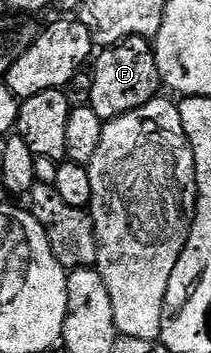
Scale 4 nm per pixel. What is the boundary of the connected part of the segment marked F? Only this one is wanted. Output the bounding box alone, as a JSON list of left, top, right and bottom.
[89,36,161,122]

